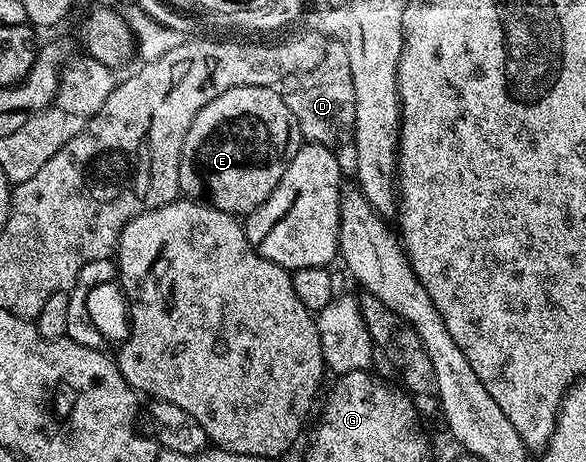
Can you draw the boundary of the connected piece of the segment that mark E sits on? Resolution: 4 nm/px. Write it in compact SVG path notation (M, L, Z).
M234 86L197 112L179 161L179 189L188 199L202 200L226 214L249 215L265 204L304 142L278 89Z

